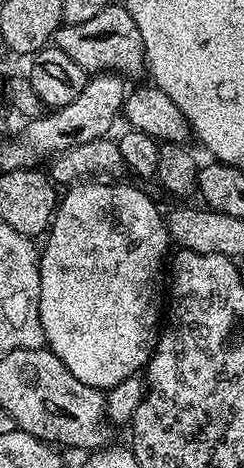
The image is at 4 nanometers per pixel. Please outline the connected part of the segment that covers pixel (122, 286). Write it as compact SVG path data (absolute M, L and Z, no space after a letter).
M93 178L88 182L77 182L68 189L69 192L65 197L63 195L60 197L59 203L56 205L56 209L52 216L52 223L47 229L47 237L49 236L49 241L46 242L45 248L43 244L43 251L39 256L39 263L41 265L41 277L39 278L39 318L41 319L41 325L43 326L43 334L45 335L45 344L47 345L50 352L54 352L59 358L59 362L63 362L63 366L67 366L67 370L71 370L71 374L75 374L75 378L79 378L79 382L87 382L87 386L92 388L99 388L102 390L108 390L115 387L119 382L123 382L127 378L138 375L148 365L149 360L153 357L153 350L157 347L157 342L159 339L159 328L157 324L157 312L153 308L149 308L153 304L153 295L157 292L157 280L156 276L161 272L161 263L166 260L170 255L169 248L171 249L171 241L169 238L169 225L167 223L166 217L161 216L161 212L157 209L157 204L144 192L141 188L136 188L133 184L117 184L121 182L106 182L101 178Z

